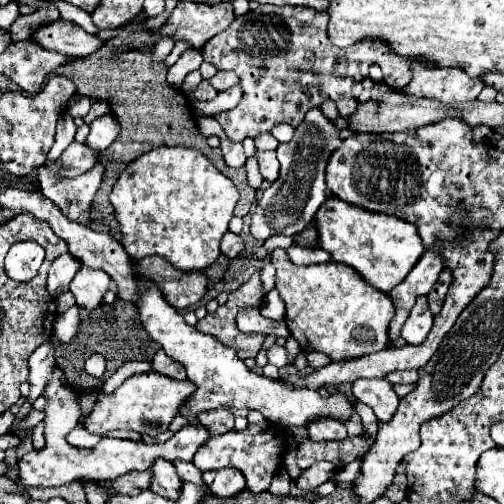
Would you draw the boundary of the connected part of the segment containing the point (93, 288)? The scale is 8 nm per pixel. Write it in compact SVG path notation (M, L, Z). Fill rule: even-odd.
M81 267L75 279L71 281L69 291L73 293L75 303L79 307L95 309L103 301L103 295L107 293L109 283L111 283L111 277L107 277L107 273Z

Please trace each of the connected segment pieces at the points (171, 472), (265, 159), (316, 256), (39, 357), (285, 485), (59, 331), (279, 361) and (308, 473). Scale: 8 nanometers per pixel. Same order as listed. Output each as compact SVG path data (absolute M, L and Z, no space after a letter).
M155 461L155 465L153 465L153 485L151 485L153 493L175 501L179 497L179 487L181 485L183 485L183 481L177 475L173 463Z
M259 151L257 153L257 163L259 163L263 179L275 181L279 177L279 161L275 157L275 151Z
M291 245L287 249L287 257L295 265L311 265L311 263L327 263L327 261L331 261L331 257L327 255L325 249L305 249L305 247L297 247L297 245Z
M45 343L41 345L39 349L33 351L33 355L29 357L29 395L27 395L27 401L33 405L33 401L43 395L49 379L51 379L51 373L55 369L55 357L53 357L53 351L51 351L51 343Z
M279 469L273 477L273 483L269 487L269 493L271 495L277 495L277 497L287 497L291 493L291 477L287 475L285 469Z
M75 305L67 313L57 317L53 337L61 341L71 341L71 337L77 333L77 327L79 327L79 307Z
M277 343L267 349L267 359L269 359L269 363L273 363L275 367L287 367L287 353L285 353L285 349L283 349L281 345L277 345Z
M319 461L319 463L311 465L309 469L305 469L295 483L297 483L297 487L301 487L301 489L305 489L305 491L317 489L321 483L325 483L325 481L331 479L331 473L333 473L333 471L335 471L333 463L329 463L329 461Z

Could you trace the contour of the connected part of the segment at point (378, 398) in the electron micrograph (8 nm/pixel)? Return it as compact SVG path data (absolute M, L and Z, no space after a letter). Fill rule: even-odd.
M359 379L353 383L353 395L373 409L379 423L391 421L399 405L399 397L387 379Z

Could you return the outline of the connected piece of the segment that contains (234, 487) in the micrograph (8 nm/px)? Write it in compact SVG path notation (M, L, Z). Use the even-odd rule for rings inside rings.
M227 467L227 469L219 469L219 471L207 471L203 473L203 481L205 485L209 485L209 489L217 495L217 497L235 497L235 493L241 493L245 487L245 477L243 473L239 473L239 469Z

